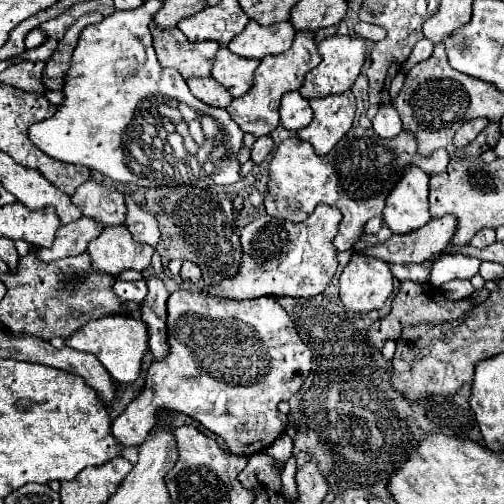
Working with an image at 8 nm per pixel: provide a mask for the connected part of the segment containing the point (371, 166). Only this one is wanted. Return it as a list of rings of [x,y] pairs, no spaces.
[[[361,72],[351,88],[357,100],[357,114],[351,130],[337,142],[337,146],[327,156],[317,156],[309,142],[297,136],[283,140],[273,160],[269,162],[269,184],[265,196],[265,208],[269,216],[277,216],[291,222],[305,220],[319,202],[337,206],[343,212],[339,232],[333,238],[337,252],[351,250],[361,238],[365,224],[383,212],[385,198],[391,188],[407,168],[407,164],[419,164],[429,176],[443,172],[449,164],[449,154],[445,150],[433,152],[431,158],[421,158],[417,154],[417,142],[409,132],[401,132],[393,140],[377,138],[367,120],[367,74]]]

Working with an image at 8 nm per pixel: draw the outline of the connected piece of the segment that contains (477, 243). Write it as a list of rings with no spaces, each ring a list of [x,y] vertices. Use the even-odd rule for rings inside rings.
[[[483,228],[483,230],[479,230],[473,238],[471,238],[471,246],[475,246],[475,248],[487,248],[487,246],[491,246],[495,242],[495,230],[493,228]]]

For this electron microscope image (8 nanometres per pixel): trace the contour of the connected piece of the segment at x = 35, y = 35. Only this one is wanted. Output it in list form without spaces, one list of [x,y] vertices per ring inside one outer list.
[[[35,28],[35,30],[31,30],[31,32],[27,34],[27,38],[25,38],[25,46],[27,46],[27,48],[35,48],[35,46],[43,44],[45,40],[47,40],[47,34],[41,32],[39,28]]]

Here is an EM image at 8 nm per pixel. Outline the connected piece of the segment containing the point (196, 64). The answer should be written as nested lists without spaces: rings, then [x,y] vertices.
[[[153,22],[151,34],[161,66],[175,68],[185,80],[209,76],[215,52],[219,50],[217,42],[189,42],[179,28],[163,32]]]

